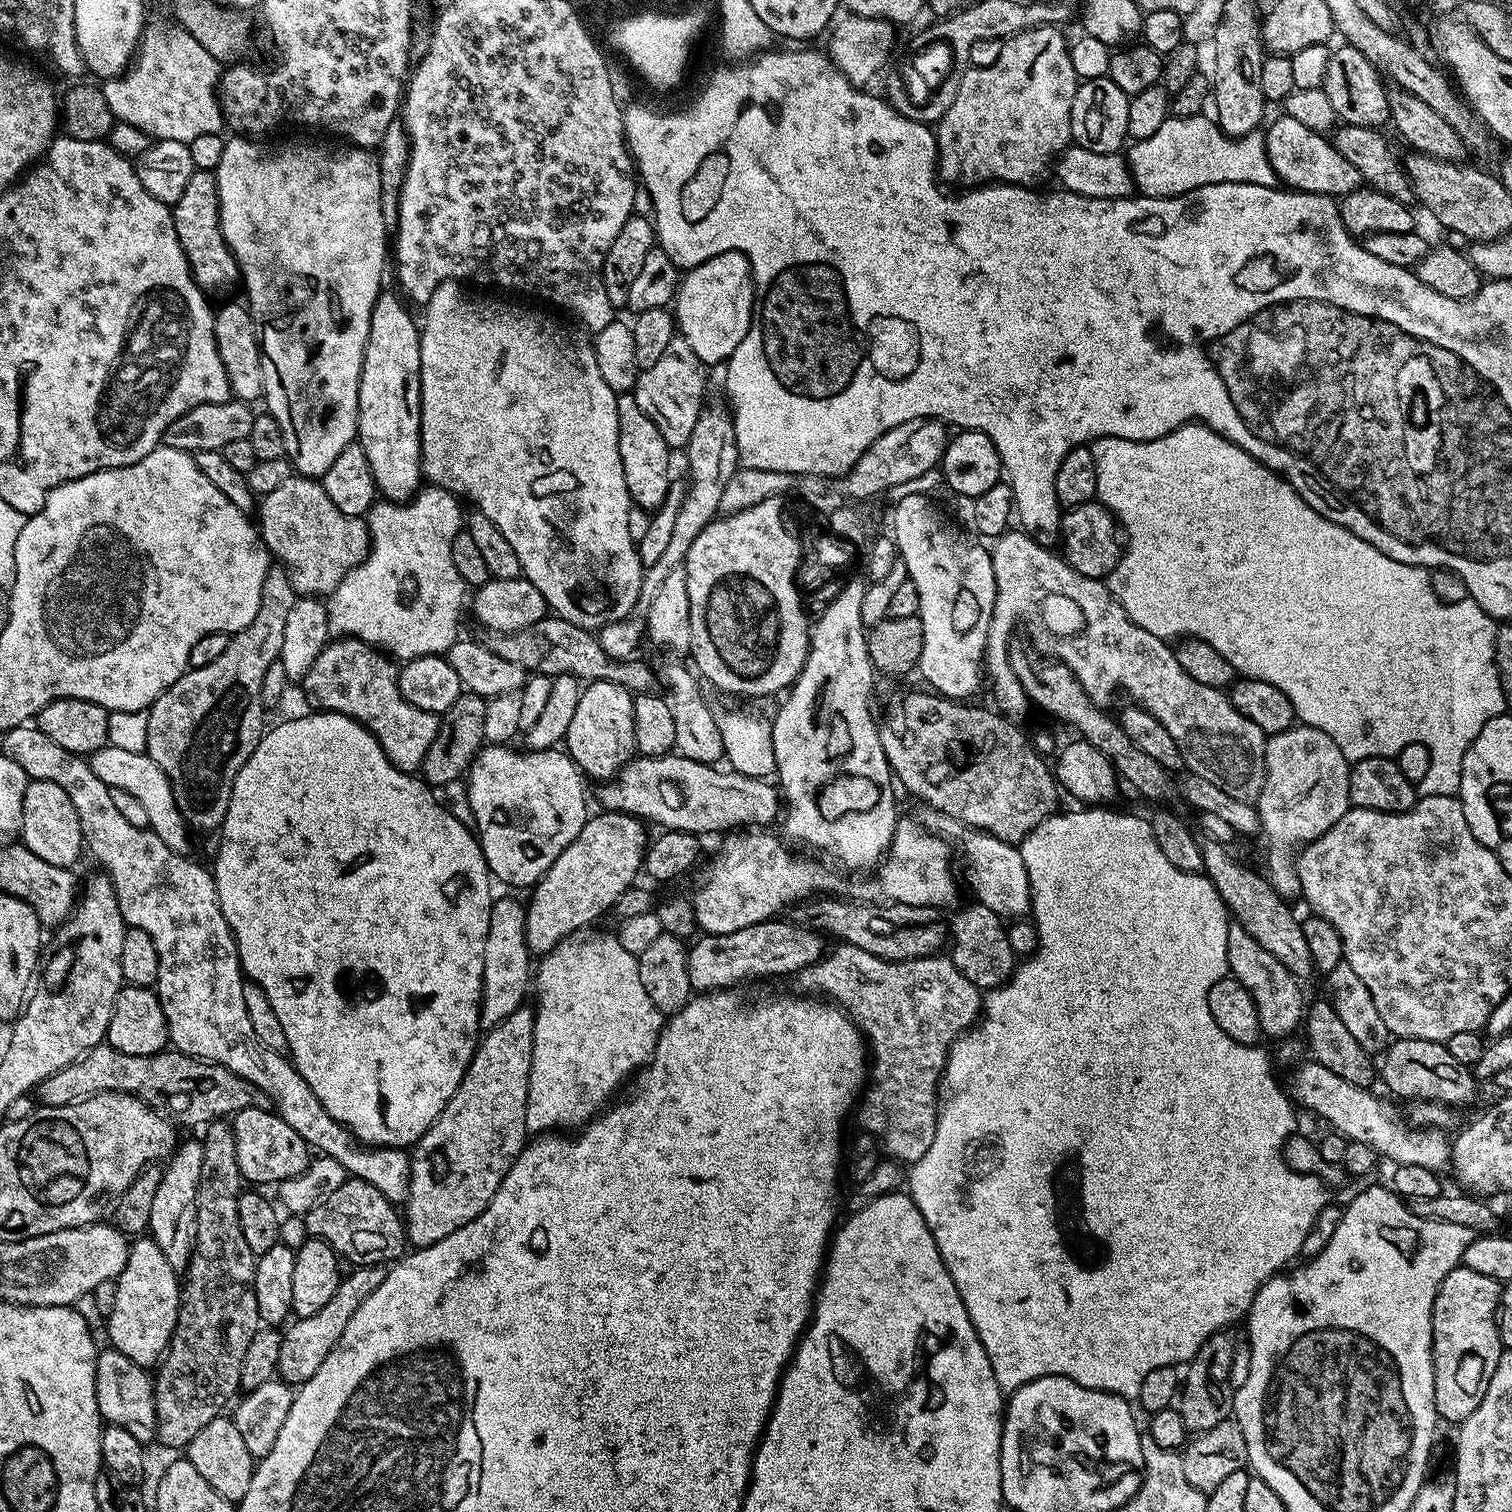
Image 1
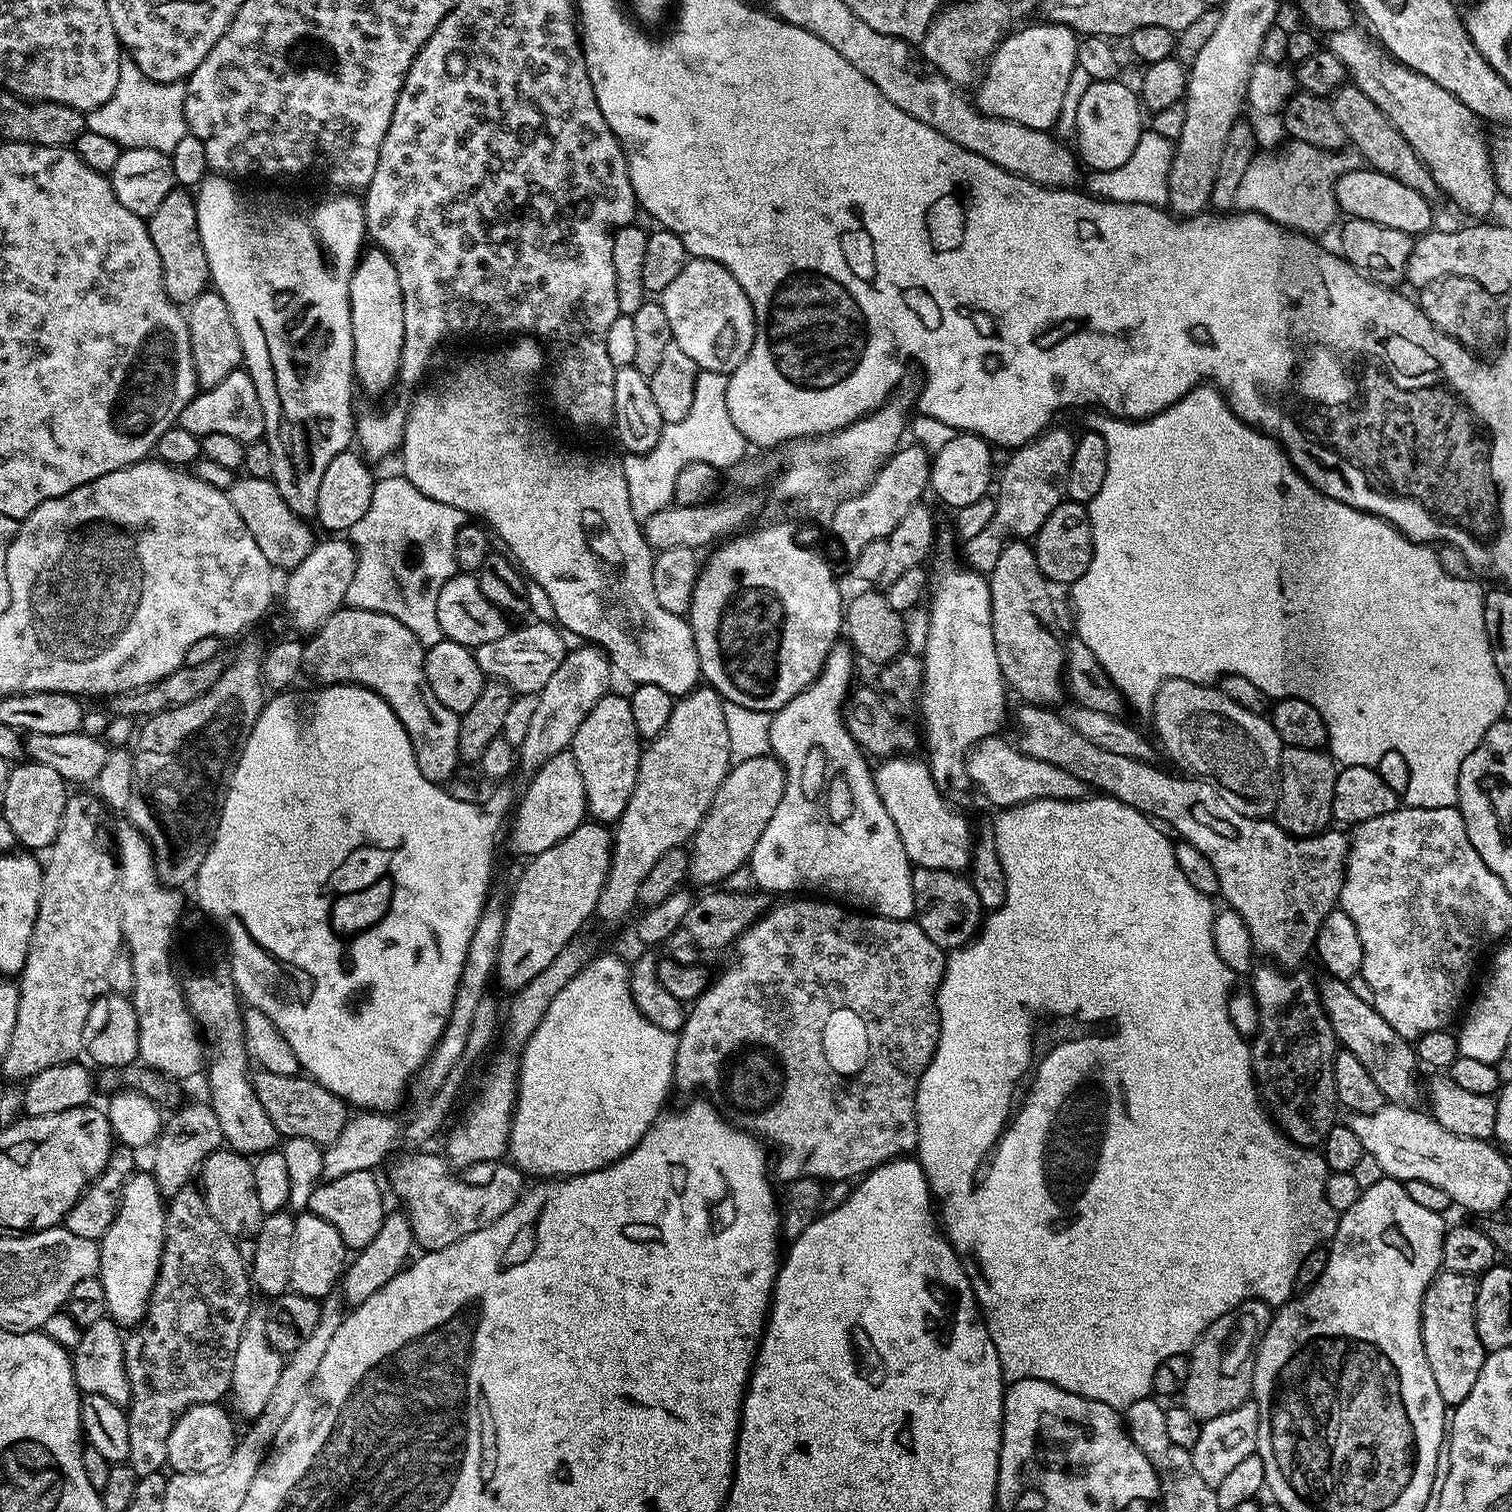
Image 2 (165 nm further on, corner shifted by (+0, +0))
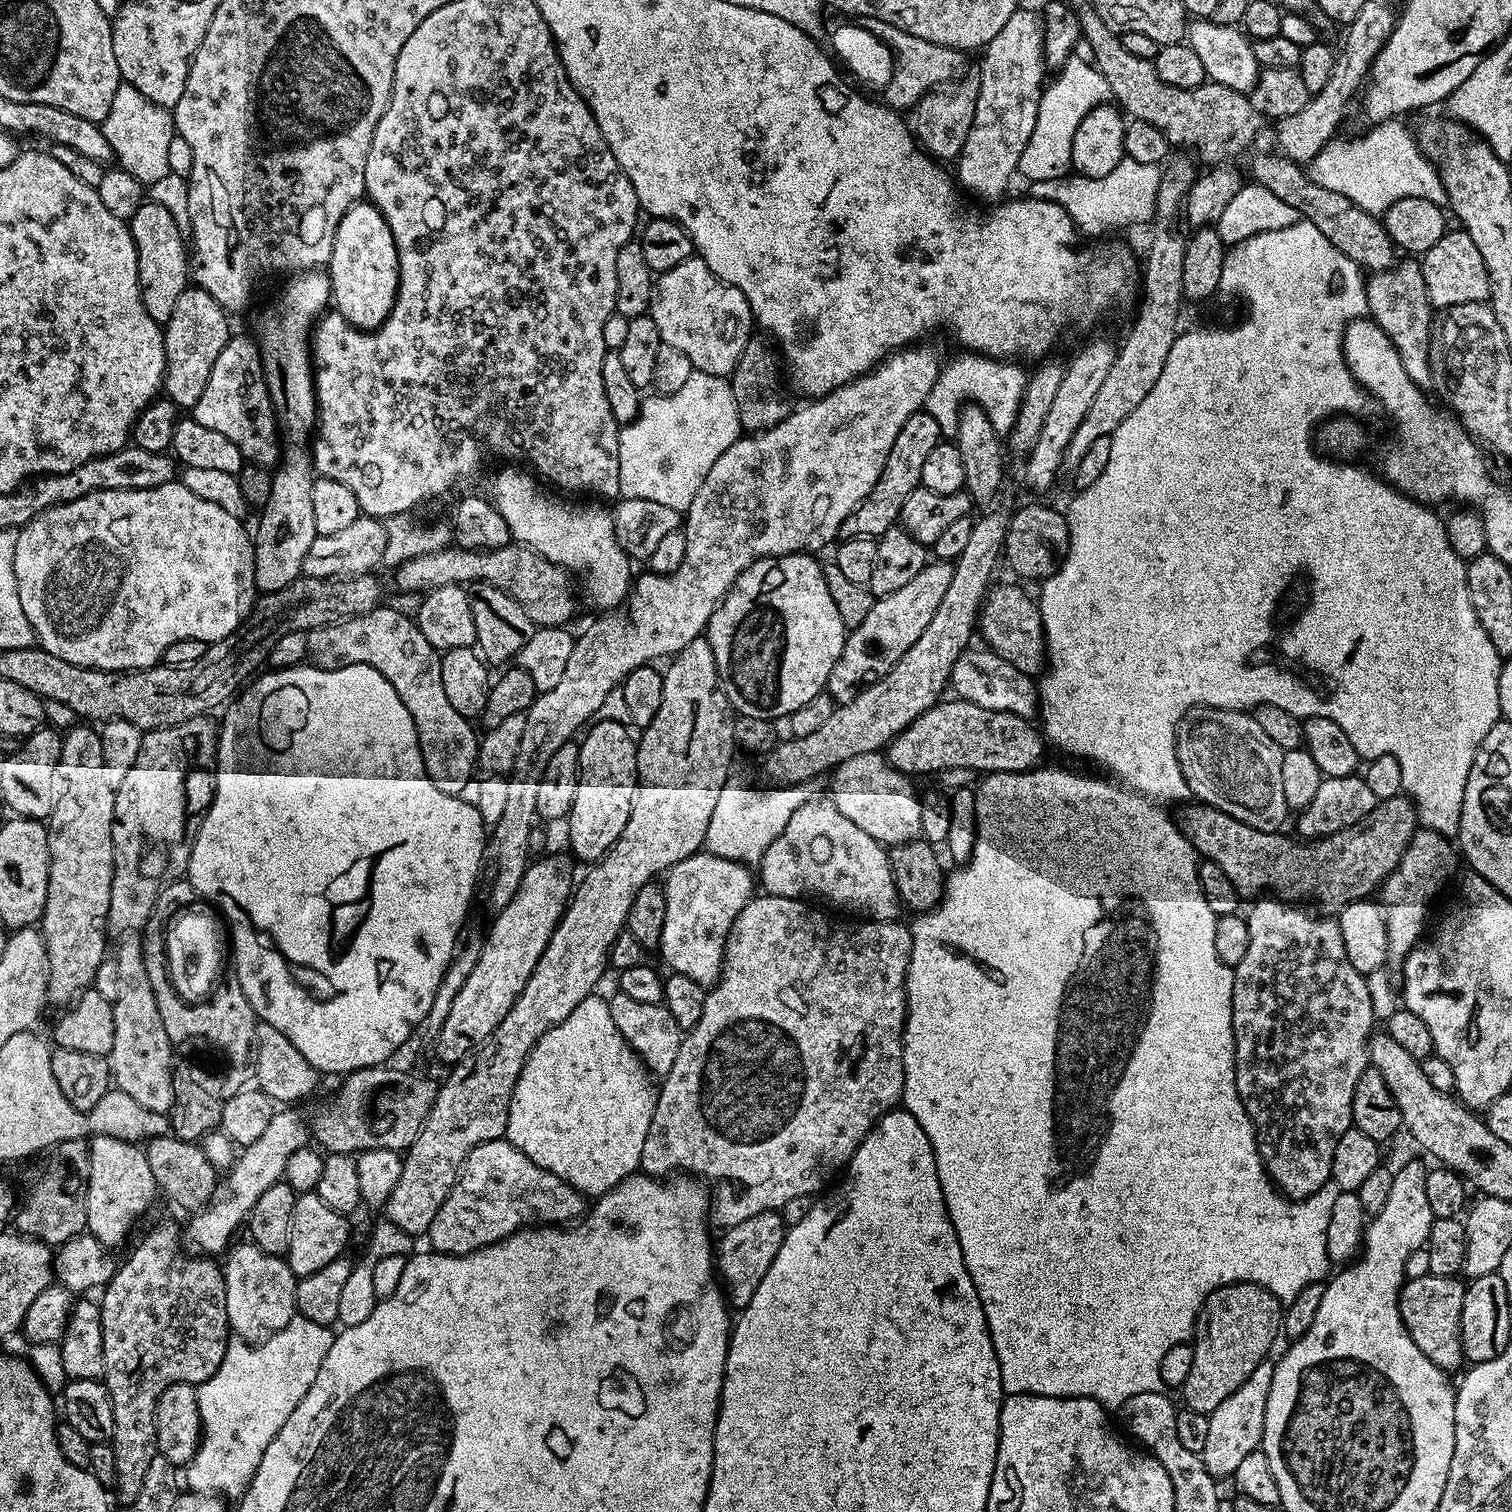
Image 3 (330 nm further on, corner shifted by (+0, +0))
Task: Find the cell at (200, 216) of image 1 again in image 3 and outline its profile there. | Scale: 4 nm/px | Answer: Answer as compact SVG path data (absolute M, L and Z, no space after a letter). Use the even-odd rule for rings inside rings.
M153 202L141 203L132 215L130 227L138 254L140 297L146 306L146 314L163 326L168 323L170 314L174 314L178 294L182 294L190 284L190 252L186 247L186 238L179 232L170 211Z

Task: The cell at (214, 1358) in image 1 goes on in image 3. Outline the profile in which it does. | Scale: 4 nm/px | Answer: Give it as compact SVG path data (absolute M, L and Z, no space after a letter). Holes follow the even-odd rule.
M164 1220L161 1224L153 1226L152 1230L145 1234L136 1244L136 1249L128 1256L128 1261L121 1263L117 1267L115 1274L111 1280L104 1285L102 1295L99 1297L100 1305L100 1321L102 1322L102 1358L104 1359L104 1374L102 1382L108 1387L110 1394L110 1402L114 1406L114 1434L111 1438L111 1446L114 1450L114 1462L118 1462L118 1474L116 1475L116 1483L114 1485L114 1500L117 1505L123 1506L134 1502L134 1498L138 1498L138 1494L142 1494L142 1482L146 1482L146 1469L150 1467L150 1462L154 1462L154 1458L158 1455L156 1451L156 1407L158 1406L158 1398L170 1386L175 1384L194 1384L199 1385L205 1380L209 1380L218 1370L218 1366L222 1366L222 1358L228 1349L228 1341L230 1339L230 1329L228 1327L228 1315L226 1314L226 1282L224 1281L224 1270L219 1263L215 1264L215 1259L209 1258L204 1254L191 1254L192 1256L184 1256L184 1252L180 1249L180 1240L182 1244L182 1228L175 1224L172 1220Z

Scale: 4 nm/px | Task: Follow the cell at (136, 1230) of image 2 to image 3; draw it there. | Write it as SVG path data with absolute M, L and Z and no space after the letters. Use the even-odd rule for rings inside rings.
M93 1135L88 1153L90 1178L86 1198L87 1231L105 1248L116 1250L116 1247L131 1234L136 1219L151 1206L152 1199L158 1196L154 1174L150 1174L150 1162L146 1162L146 1154L139 1143Z

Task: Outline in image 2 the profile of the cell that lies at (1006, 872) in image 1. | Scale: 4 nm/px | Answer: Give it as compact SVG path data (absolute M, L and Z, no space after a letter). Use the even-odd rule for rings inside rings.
M897 754L875 769L878 798L882 798L882 806L886 806L886 814L894 821L898 838L902 838L902 846L906 846L908 859L915 867L959 873L972 863L973 829L968 829L967 818L938 790L927 763L923 759L912 759L916 758Z

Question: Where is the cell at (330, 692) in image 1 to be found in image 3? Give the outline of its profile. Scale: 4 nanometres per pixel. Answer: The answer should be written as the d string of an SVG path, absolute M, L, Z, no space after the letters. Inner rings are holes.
M377 606L373 612L367 612L361 616L351 616L330 626L318 626L308 634L308 660L317 669L325 672L338 672L346 666L361 664L371 671L382 674L386 682L390 682L392 695L400 699L401 704L406 706L408 718L416 727L416 743L422 754L424 774L430 778L434 786L442 794L449 798L461 795L464 787L471 785L474 780L472 771L478 768L478 732L471 728L469 717L458 714L454 706L450 706L446 699L446 690L442 687L442 666L440 665L441 653L430 642L426 642L426 634L418 627L411 615L405 614L395 606Z

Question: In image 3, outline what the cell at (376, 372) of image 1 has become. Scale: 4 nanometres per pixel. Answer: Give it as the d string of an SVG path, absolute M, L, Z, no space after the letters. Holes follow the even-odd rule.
M356 204L342 218L334 238L332 256L326 265L326 279L330 285L331 303L336 303L336 308L344 319L341 321L347 322L351 327L375 330L391 314L396 301L396 291L400 288L400 259L390 226L384 221L384 215L377 210L375 204Z

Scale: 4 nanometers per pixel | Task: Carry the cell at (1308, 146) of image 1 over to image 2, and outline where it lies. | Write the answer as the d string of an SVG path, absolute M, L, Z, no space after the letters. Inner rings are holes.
M1357 166L1351 172L1343 172L1334 187L1336 203L1345 217L1366 218L1366 222L1378 222L1378 226L1394 226L1394 230L1406 230L1414 238L1433 227L1433 201L1406 186L1406 182L1398 182L1398 178L1390 178L1375 168Z

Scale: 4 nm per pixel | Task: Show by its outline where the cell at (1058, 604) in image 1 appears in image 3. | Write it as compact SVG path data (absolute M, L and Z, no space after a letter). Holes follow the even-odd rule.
M1207 706L1192 708L1180 719L1176 728L1176 753L1189 793L1199 803L1209 804L1211 808L1230 814L1230 818L1238 818L1238 822L1246 822L1246 826L1254 826L1254 830L1263 832L1277 831L1281 827L1279 824L1290 815L1286 794L1282 794L1285 749L1280 748L1278 742L1266 734L1266 730L1262 730L1262 726L1258 726L1256 719L1247 711L1235 712Z

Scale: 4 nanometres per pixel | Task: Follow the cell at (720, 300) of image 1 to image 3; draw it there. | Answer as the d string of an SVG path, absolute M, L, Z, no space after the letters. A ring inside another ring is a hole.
M699 258L682 262L674 266L674 270L666 270L655 277L650 315L658 326L661 344L669 344L682 350L682 354L690 358L695 371L725 378L731 377L736 371L736 364L753 335L752 328L754 329L752 311L742 290L719 280L710 270L710 266L706 266L706 262Z

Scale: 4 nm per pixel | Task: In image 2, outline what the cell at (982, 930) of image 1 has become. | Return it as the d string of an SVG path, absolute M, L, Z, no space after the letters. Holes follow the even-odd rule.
M937 868L912 869L914 890L914 919L922 926L922 934L934 942L934 946L945 950L967 948L976 939L982 923L982 907L971 879L954 872L943 872Z

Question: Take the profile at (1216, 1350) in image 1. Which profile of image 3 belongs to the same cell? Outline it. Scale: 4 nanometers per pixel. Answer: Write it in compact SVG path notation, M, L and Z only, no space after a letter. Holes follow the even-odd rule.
M1227 1284L1211 1292L1196 1319L1194 1367L1182 1389L1186 1407L1209 1413L1222 1406L1254 1374L1254 1366L1269 1359L1268 1351L1281 1332L1282 1305L1270 1290L1257 1284Z

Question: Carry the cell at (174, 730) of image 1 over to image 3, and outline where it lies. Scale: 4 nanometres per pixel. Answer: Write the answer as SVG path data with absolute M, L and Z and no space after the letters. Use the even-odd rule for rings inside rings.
M211 715L195 716L169 728L145 731L134 766L130 766L130 770L126 770L126 778L115 785L116 821L112 823L114 878L110 886L108 911L108 930L113 937L124 938L139 933L154 910L157 894L188 871L200 824L212 804L212 797L216 795L218 724L212 719Z

